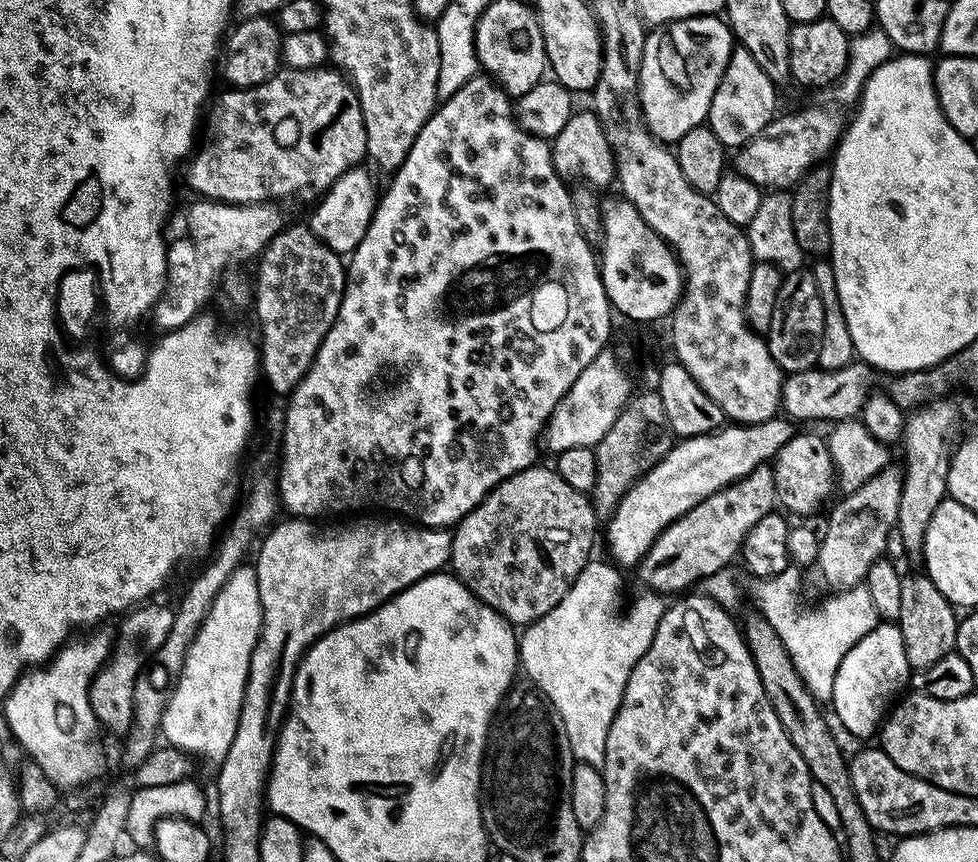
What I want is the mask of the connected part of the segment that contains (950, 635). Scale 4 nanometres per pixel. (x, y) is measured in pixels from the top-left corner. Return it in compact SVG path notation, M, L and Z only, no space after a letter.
M926 574L903 577L902 610L898 623L902 630L902 646L906 646L906 662L909 669L934 666L938 658L946 658L946 654L955 649L957 609Z

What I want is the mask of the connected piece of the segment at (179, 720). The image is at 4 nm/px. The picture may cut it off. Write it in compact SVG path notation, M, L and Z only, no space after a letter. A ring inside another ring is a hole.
M241 566L236 568L230 578L218 590L206 618L200 624L196 637L188 648L180 675L174 681L172 696L167 697L164 713L160 715L160 732L169 745L180 748L191 754L193 758L200 756L209 760L212 766L219 765L226 758L230 744L234 742L234 734L238 730L238 718L244 701L244 691L250 670L250 654L254 654L254 646L260 637L262 626L262 602L258 598L258 578L255 567Z

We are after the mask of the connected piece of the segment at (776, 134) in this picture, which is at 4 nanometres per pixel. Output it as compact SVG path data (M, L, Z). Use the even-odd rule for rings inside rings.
M811 107L805 112L796 112L793 116L781 115L773 119L761 135L739 149L738 156L741 156L741 160L734 164L735 171L757 182L769 180L772 183L769 185L776 190L788 190L796 185L809 168L823 161L824 155L827 152L829 155L835 149L846 127L846 120L835 112L835 107Z

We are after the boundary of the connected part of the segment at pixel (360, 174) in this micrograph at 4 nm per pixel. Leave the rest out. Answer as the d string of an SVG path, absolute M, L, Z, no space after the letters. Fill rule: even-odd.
M357 166L342 174L329 186L328 191L319 197L320 205L312 212L312 217L306 220L312 233L316 235L330 250L341 254L350 254L362 242L366 230L376 212L378 203L378 188L372 181L370 173L364 166Z

